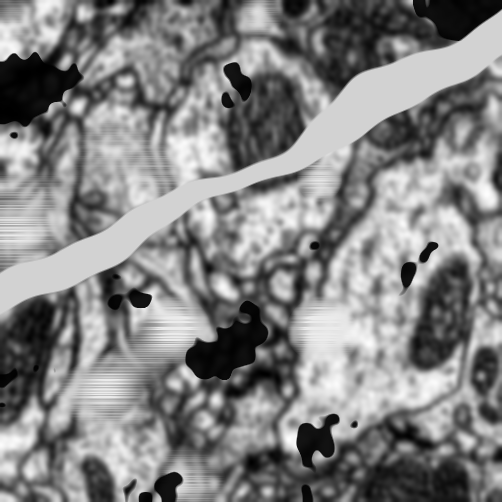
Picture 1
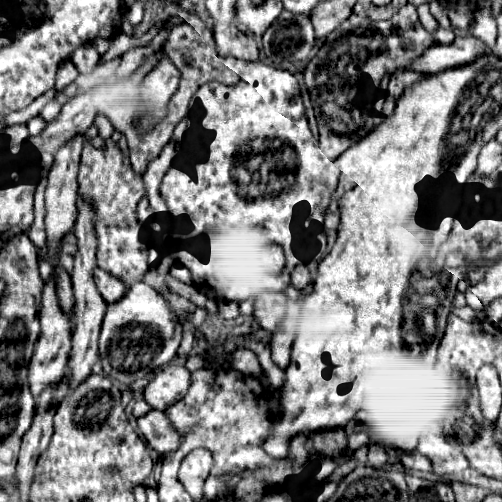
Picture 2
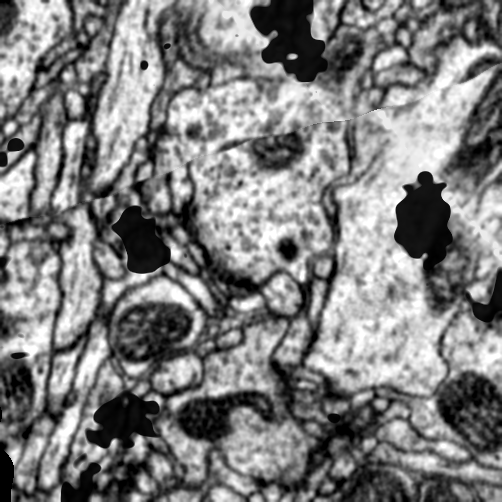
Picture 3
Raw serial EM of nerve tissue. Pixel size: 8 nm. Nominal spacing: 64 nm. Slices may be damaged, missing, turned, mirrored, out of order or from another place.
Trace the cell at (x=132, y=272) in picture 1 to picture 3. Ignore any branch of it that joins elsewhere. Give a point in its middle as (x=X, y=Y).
(x=109, y=262)

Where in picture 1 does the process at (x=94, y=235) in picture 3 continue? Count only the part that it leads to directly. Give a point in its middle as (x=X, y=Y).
(x=62, y=352)

